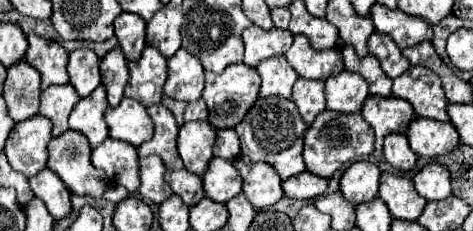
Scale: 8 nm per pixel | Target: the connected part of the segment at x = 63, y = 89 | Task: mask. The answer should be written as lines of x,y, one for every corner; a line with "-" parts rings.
70,84
64,86
50,86
42,92
40,98
40,114
52,120
52,134
60,136
68,130
68,116
80,96

